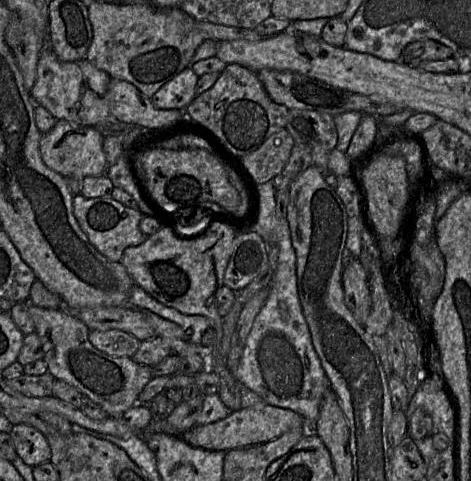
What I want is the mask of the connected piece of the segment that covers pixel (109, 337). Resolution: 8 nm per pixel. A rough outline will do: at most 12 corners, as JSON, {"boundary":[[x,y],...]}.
{"boundary":[[116,329],[90,330],[98,350],[132,357],[141,342]]}

